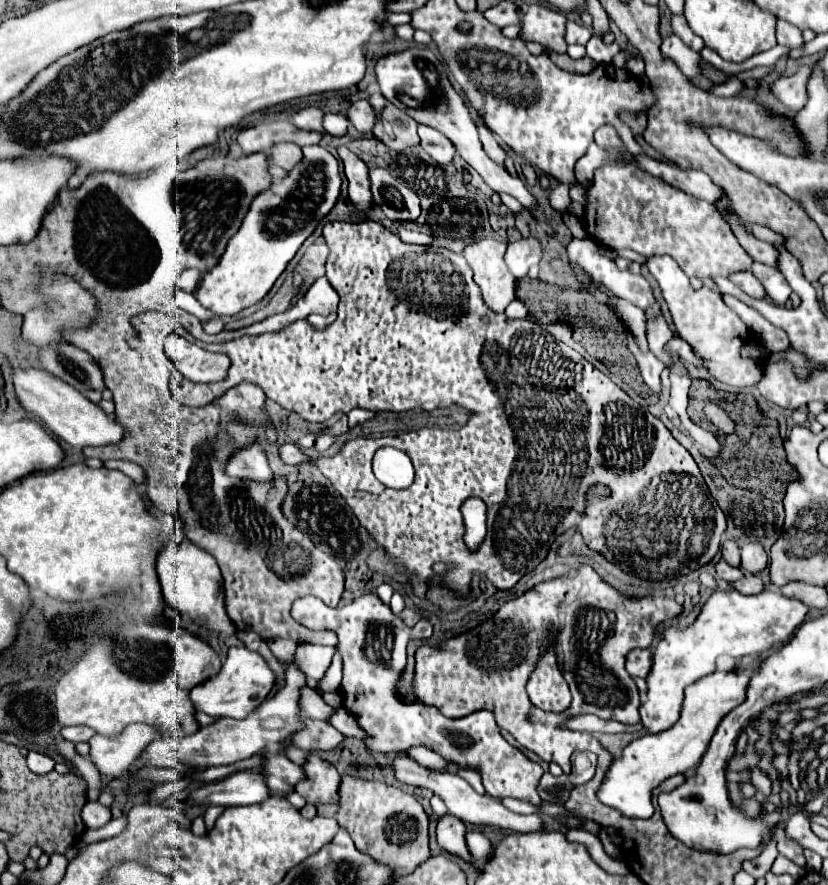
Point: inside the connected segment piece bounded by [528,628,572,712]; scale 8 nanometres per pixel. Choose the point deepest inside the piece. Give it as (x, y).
(547, 688)

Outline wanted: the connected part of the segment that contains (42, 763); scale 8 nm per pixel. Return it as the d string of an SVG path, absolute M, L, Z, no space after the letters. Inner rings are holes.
M30 750L28 752L28 768L34 772L34 774L46 774L54 768L54 760L42 752L36 752L36 750Z

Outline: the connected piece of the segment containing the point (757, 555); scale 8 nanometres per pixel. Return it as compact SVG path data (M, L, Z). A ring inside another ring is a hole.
M748 542L742 546L742 568L746 572L758 574L766 568L766 564L768 564L768 556L758 542Z

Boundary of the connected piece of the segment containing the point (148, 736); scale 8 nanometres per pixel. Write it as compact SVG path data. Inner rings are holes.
M130 724L114 738L94 734L90 738L90 760L102 774L118 778L138 758L138 752L160 736L162 734L154 726L146 724Z

